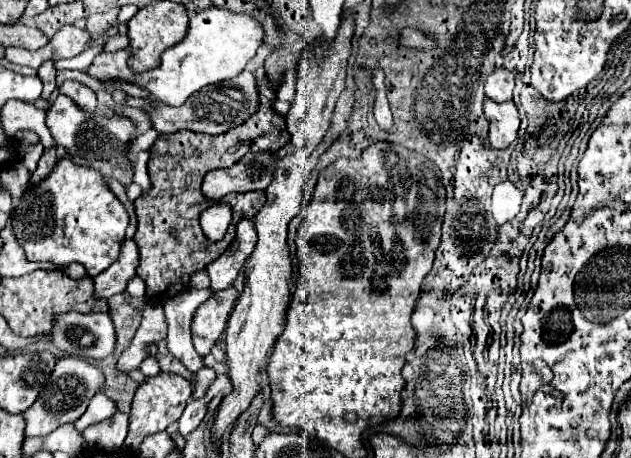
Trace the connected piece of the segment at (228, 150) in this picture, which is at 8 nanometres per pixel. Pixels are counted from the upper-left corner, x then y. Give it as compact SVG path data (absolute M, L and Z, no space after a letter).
M268 78L258 88L260 106L258 110L240 126L228 130L226 134L210 136L190 130L180 130L174 134L160 134L150 148L148 174L152 178L152 190L144 192L136 202L138 216L138 232L134 242L138 246L140 262L136 274L146 282L146 302L156 302L162 306L168 298L188 290L188 280L194 272L206 268L212 260L216 260L234 240L234 228L242 218L254 218L256 210L260 210L264 202L264 192L232 192L222 198L232 206L232 222L226 236L220 242L210 242L200 228L200 214L214 200L208 200L202 194L204 174L212 168L230 168L236 164L246 152L260 150L280 150L290 142L290 134L286 130L284 116L276 114L272 108L272 100L276 100L278 86Z

